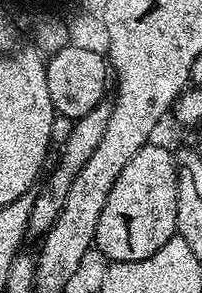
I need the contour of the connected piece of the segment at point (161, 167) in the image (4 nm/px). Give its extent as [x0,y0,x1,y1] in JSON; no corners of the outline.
[94,143,177,262]

